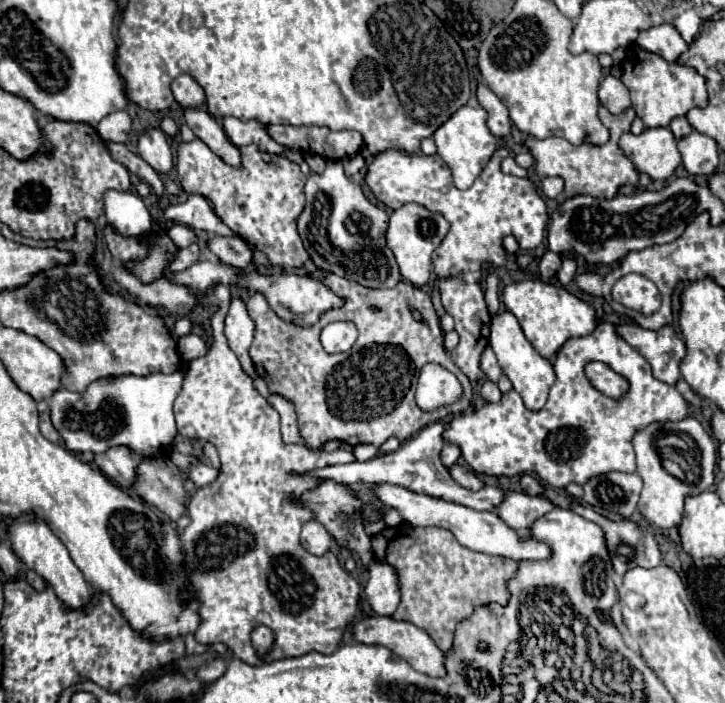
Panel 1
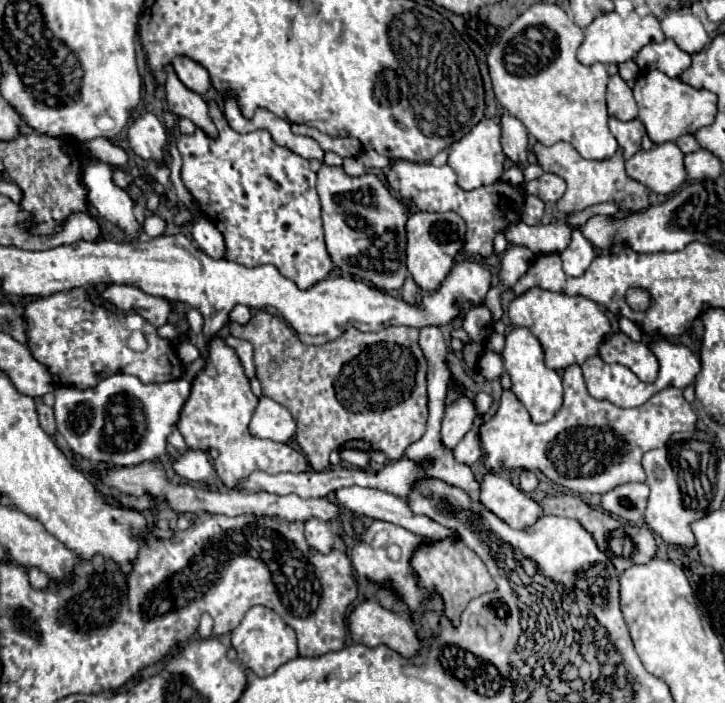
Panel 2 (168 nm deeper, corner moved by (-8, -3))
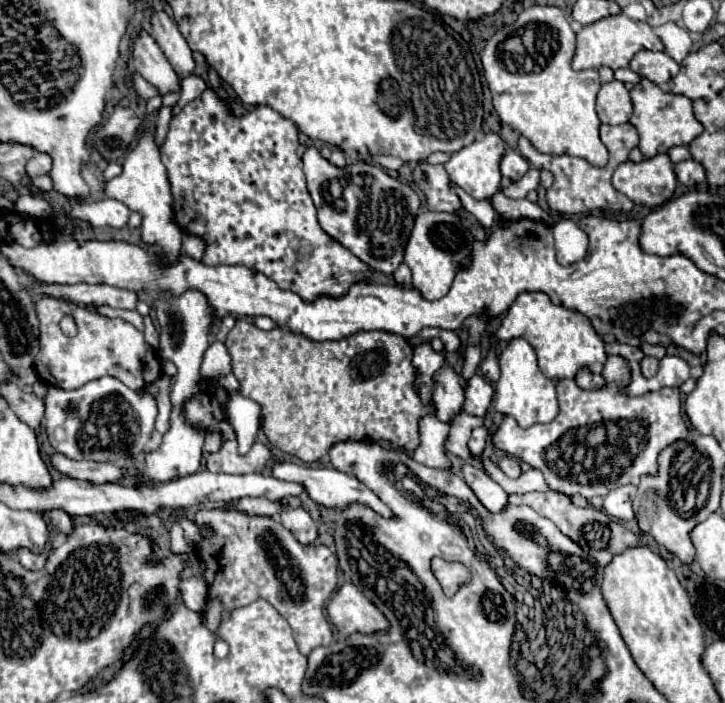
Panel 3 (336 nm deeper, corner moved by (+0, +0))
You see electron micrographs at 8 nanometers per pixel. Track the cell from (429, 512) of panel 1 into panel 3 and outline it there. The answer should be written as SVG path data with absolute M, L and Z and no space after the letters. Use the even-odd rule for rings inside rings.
M274 461L268 465L268 473L276 479L282 479L282 481L296 481L300 485L304 485L304 491L308 493L308 497L312 501L316 501L318 505L322 507L332 507L332 509L344 509L348 507L350 503L364 503L368 507L372 507L376 513L380 513L382 517L390 517L392 511L366 487L362 485L356 477L352 475L346 475L342 471L336 471L336 469L326 469L326 467L310 467L310 465L294 465L294 463L280 463L280 461Z

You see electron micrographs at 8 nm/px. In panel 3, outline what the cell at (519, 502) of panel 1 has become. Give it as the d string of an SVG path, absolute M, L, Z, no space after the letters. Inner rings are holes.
M466 463L466 465L462 465L462 475L464 475L464 481L468 483L468 487L478 497L478 501L488 511L498 513L508 505L508 493L498 483L494 483L480 467Z

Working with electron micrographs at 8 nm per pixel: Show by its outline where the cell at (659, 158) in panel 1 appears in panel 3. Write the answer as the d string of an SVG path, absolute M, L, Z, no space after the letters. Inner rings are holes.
M660 153L642 163L622 163L614 171L612 185L634 203L658 207L672 199L678 181L668 155Z

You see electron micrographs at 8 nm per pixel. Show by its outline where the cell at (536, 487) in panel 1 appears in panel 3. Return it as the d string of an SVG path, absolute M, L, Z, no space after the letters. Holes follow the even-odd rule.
M504 455L504 457L498 461L498 467L500 467L508 477L512 477L512 479L522 473L520 463L518 463L514 457L508 457L508 455Z

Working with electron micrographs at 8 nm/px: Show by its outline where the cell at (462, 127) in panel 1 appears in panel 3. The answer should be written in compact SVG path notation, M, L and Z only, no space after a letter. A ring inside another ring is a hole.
M486 133L482 141L474 141L462 151L454 153L444 165L450 181L460 185L474 199L490 199L500 189L500 157L506 151L506 143L496 133Z

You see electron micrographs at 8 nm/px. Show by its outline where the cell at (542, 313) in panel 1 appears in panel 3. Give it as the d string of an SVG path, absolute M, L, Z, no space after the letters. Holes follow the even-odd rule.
M524 293L520 299L512 303L508 313L502 319L502 327L496 331L498 339L508 343L516 337L522 337L530 341L538 355L540 371L548 379L574 379L580 367L586 367L592 373L600 373L606 363L606 351L604 343L590 325L590 321L578 313L568 311L562 305L552 305L548 295L544 293Z

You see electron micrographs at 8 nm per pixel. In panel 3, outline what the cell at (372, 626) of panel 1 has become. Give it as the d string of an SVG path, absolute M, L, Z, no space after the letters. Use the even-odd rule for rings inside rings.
M352 583L340 585L340 589L328 599L326 611L338 633L344 637L356 631L374 633L388 629L386 617Z

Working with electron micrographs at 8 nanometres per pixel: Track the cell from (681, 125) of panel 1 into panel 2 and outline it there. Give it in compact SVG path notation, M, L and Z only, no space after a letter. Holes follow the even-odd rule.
M684 134L684 136L680 136L680 138L676 140L676 144L680 146L680 150L682 150L684 154L688 154L688 152L696 152L696 150L700 148L698 140L694 138L694 134Z

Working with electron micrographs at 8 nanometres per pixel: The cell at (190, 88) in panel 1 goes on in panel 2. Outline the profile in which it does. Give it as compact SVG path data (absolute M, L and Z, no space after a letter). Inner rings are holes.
M180 56L180 58L174 60L174 70L176 70L180 82L188 90L192 90L196 94L202 94L202 96L208 92L208 88L210 88L210 76L208 76L206 68L202 68L194 60Z

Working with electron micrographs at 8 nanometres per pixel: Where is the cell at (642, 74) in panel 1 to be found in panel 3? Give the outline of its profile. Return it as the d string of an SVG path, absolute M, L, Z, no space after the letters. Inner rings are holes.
M642 79L638 85L634 85L630 95L634 103L634 113L630 117L630 123L636 127L640 135L638 147L646 159L654 157L656 153L666 153L670 147L676 145L690 145L704 131L704 127L694 117L692 101L684 95L664 93L658 85L654 85L648 79Z

